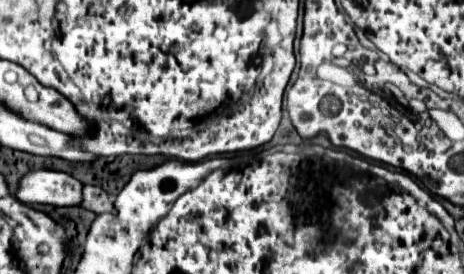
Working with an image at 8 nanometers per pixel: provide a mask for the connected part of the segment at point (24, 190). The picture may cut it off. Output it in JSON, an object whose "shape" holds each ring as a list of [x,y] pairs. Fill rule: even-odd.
{"shape":[[[40,169],[24,175],[16,197],[28,205],[72,207],[82,201],[82,183],[68,173]]]}

